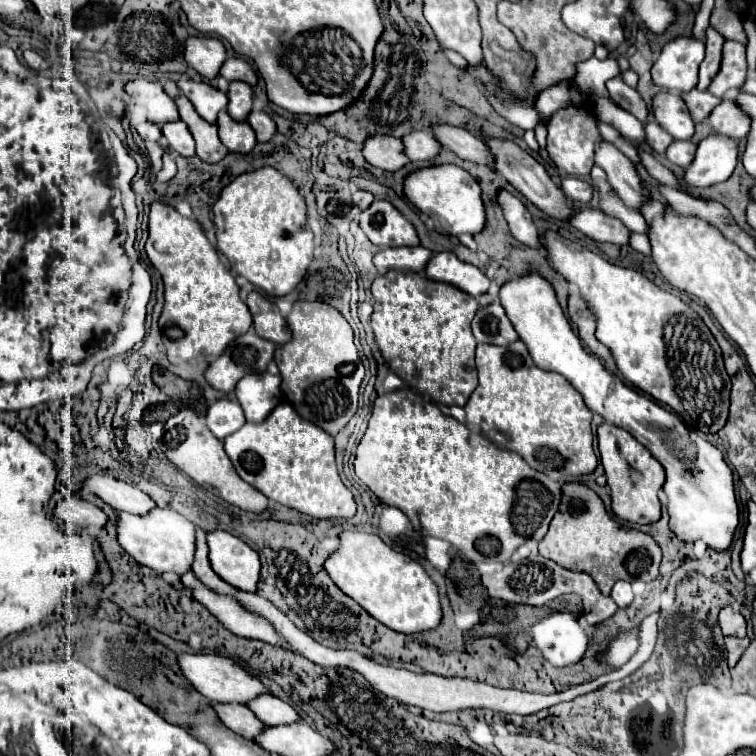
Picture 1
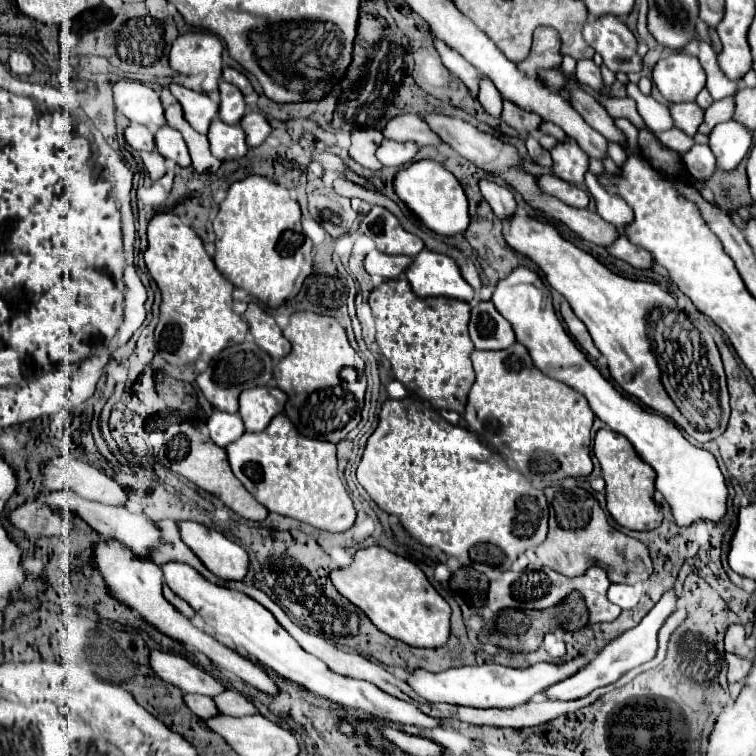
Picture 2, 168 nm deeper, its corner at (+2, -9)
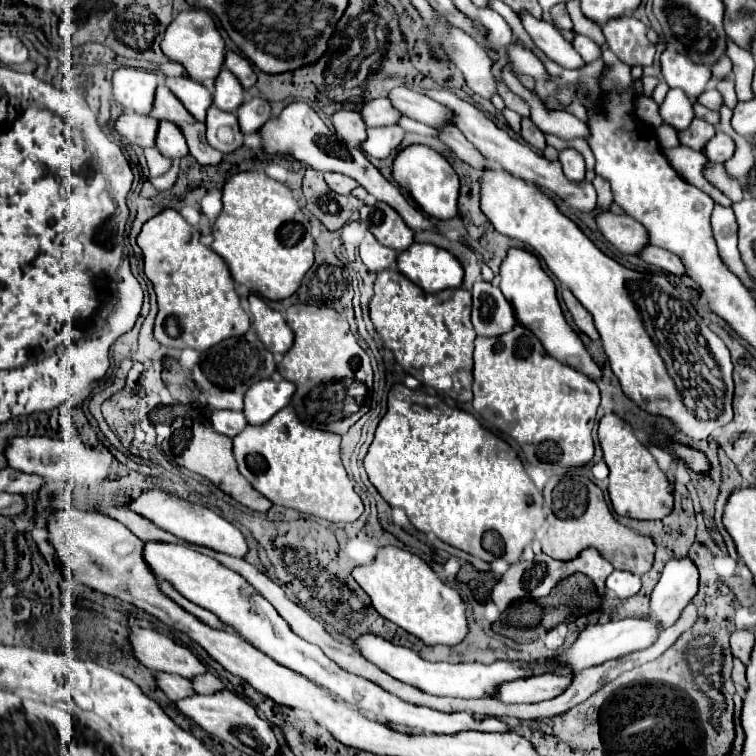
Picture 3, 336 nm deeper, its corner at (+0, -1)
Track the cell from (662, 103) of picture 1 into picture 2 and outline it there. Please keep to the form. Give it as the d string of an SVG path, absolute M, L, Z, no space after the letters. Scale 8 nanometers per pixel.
M694 102L688 104L670 104L670 116L674 120L674 128L682 130L688 136L694 136L702 122L702 108Z

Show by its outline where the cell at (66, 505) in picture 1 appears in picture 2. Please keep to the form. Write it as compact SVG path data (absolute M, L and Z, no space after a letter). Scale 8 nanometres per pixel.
M40 500L22 504L10 514L10 520L30 536L62 536L72 528L56 510Z

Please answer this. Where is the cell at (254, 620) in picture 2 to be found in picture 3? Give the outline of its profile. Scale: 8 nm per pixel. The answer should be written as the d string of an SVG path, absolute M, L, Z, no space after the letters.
M146 542L142 552L148 568L158 580L170 582L182 596L190 598L194 604L202 608L210 608L220 620L226 620L230 628L234 628L242 638L246 638L250 644L254 644L258 650L262 650L266 656L276 660L278 664L306 676L316 686L322 686L342 698L348 704L358 706L360 710L368 714L376 714L380 720L388 720L398 726L410 726L414 730L422 732L434 732L434 734L458 734L464 730L480 730L480 732L508 732L510 726L498 718L474 718L468 712L454 712L454 714L442 714L424 706L414 706L398 700L398 696L390 696L390 692L378 688L378 684L358 678L350 672L342 672L338 664L330 662L328 656L314 644L298 638L286 620L274 612L274 606L250 588L242 576L236 572L226 570L218 560L186 546L186 544L168 544L168 542Z

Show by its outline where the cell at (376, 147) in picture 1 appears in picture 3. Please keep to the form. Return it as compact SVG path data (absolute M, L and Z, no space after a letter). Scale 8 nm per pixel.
M338 110L332 114L332 124L336 128L336 134L346 142L362 142L366 138L366 124L362 124L362 118L358 112L352 110Z

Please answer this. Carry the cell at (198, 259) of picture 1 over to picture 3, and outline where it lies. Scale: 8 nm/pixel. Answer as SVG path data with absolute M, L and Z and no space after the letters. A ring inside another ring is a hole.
M166 208L158 216L150 218L138 234L138 246L144 254L144 272L152 282L158 300L154 336L160 344L204 352L230 336L244 336L248 332L250 318L240 306L226 262L200 242L200 232L176 210ZM170 316L180 328L176 338L168 336L164 328L166 318Z

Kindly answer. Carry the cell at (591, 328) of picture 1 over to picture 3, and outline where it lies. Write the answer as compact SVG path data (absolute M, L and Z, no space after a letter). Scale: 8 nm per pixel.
M564 290L564 292L562 292L562 298L564 298L564 302L566 302L566 308L568 308L570 314L572 314L574 324L576 324L586 336L590 336L592 340L598 340L600 336L598 336L598 330L596 330L596 326L594 326L594 322L592 322L590 312L574 298L574 294L572 294L570 290Z

